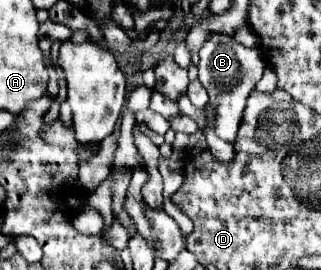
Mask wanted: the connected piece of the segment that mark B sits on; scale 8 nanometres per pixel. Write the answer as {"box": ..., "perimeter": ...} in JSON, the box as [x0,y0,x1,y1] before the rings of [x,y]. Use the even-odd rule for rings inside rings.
{"box":[200,33,266,141],"perimeter":[[[210,33],[206,43],[200,49],[200,83],[206,87],[208,95],[210,95],[210,103],[214,105],[214,115],[216,119],[234,119],[234,137],[230,135],[230,131],[222,125],[216,127],[216,133],[220,139],[224,141],[234,141],[236,139],[236,131],[238,125],[242,121],[242,111],[246,105],[248,95],[252,93],[252,89],[256,87],[256,83],[262,77],[266,63],[262,59],[262,53],[258,53],[258,49],[248,49],[244,45],[240,45],[234,35],[226,35],[226,33]]]}

